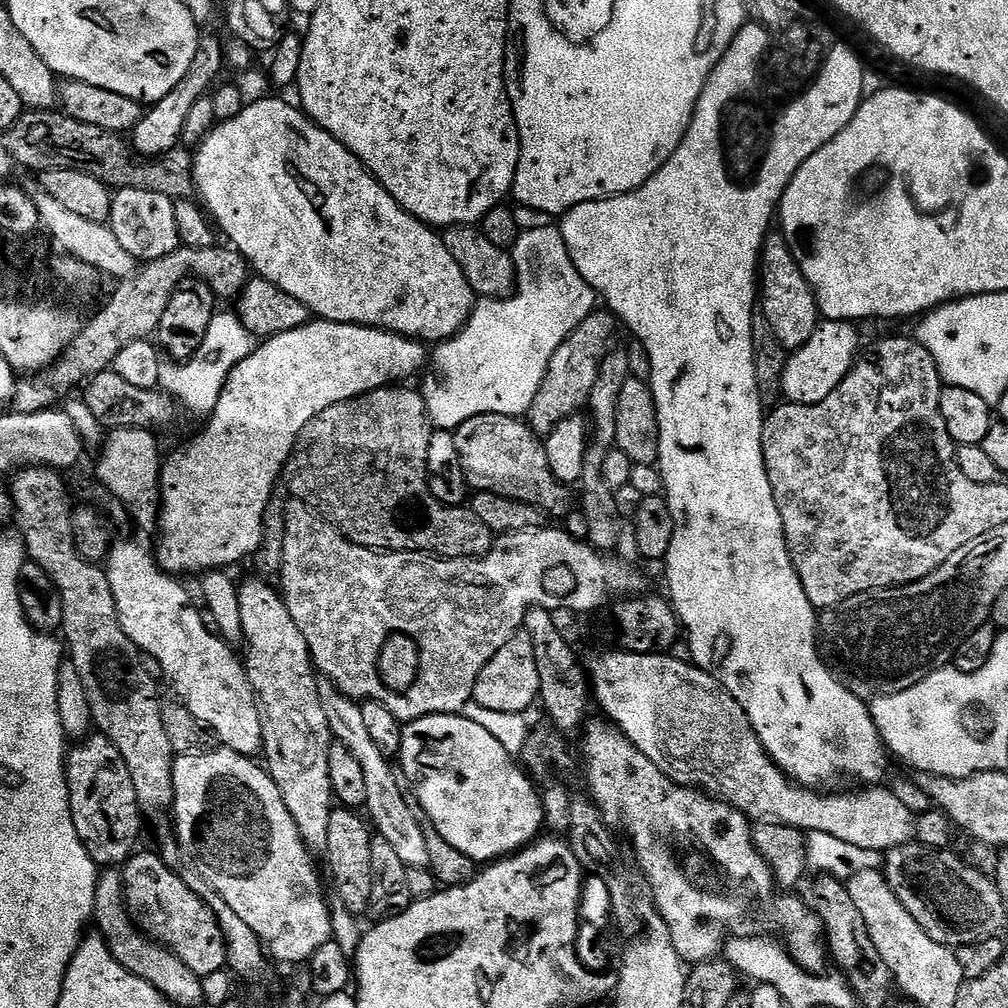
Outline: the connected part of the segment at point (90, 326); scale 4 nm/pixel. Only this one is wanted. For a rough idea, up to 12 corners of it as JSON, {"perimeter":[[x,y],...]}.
{"perimeter":[[231,246],[179,247],[123,277],[11,411],[46,412],[155,337],[189,276],[235,301],[250,265]]}

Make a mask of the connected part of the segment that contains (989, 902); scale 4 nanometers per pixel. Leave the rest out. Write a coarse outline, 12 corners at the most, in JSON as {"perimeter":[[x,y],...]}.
{"perimeter":[[889,848],[890,890],[950,949],[1000,936],[991,875],[955,851]]}

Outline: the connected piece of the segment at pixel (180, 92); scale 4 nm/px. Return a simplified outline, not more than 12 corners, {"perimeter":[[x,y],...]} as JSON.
{"perimeter":[[201,35],[186,78],[132,127],[141,157],[177,151],[190,106],[221,79],[224,49]]}

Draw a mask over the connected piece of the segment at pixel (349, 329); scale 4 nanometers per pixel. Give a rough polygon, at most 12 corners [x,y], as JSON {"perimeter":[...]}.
{"perimeter":[[313,319],[238,362],[160,469],[156,563],[262,542],[296,437],[421,341]]}

